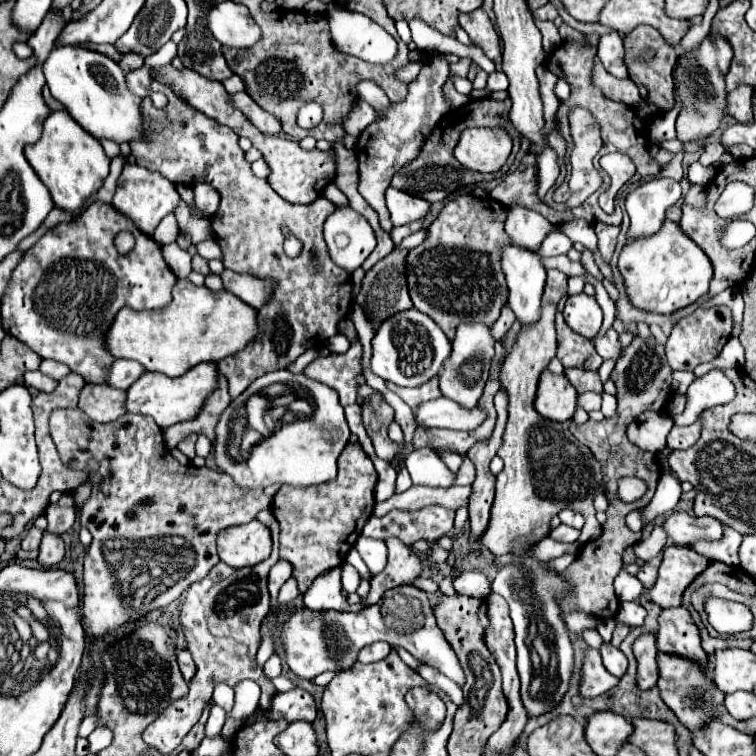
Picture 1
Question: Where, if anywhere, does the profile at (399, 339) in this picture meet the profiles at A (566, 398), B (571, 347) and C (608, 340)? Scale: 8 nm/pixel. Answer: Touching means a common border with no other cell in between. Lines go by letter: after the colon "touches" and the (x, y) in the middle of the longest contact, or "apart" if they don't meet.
A: apart
B: apart
C: apart

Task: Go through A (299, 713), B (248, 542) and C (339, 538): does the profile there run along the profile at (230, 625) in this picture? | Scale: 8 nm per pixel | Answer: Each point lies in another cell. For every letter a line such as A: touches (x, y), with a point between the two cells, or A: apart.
A: touches (270, 701)
B: touches (264, 558)
C: touches (278, 532)

